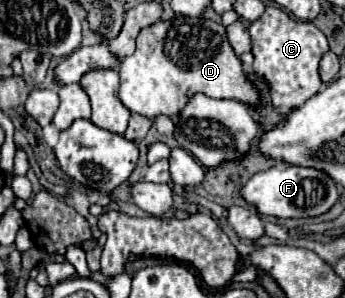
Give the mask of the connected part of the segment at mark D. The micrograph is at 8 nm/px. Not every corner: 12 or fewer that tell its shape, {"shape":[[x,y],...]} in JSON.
{"shape":[[177,16],[121,60],[121,102],[177,116],[187,98],[255,104],[225,28]]}

